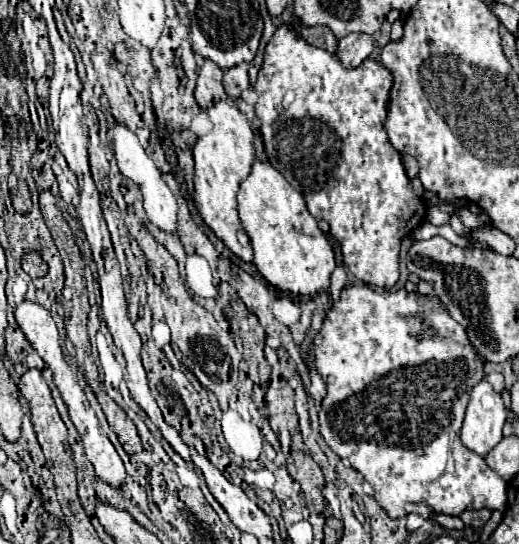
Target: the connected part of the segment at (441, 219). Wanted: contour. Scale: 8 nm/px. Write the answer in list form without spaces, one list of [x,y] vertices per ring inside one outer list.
[[[430,206],[430,210],[428,210],[428,220],[430,220],[432,224],[436,224],[436,226],[442,226],[442,224],[448,224],[450,214],[442,212],[438,206]]]

